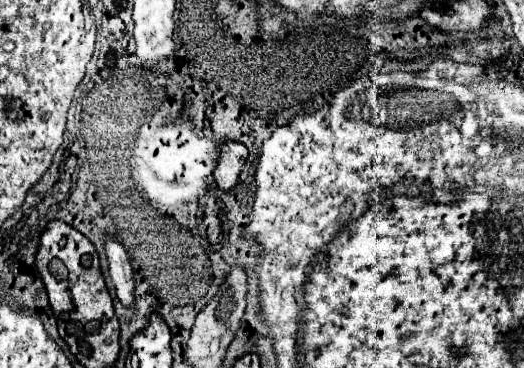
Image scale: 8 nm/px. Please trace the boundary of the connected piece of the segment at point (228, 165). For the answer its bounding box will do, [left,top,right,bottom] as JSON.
[213,141,247,189]

